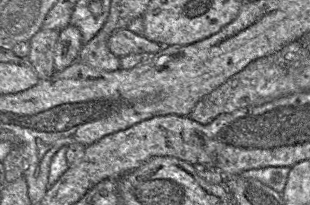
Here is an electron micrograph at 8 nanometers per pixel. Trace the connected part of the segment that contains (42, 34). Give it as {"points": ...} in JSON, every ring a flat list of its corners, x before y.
{"points":[[41,29,29,41,27,61,40,80,49,79,55,72,54,55,59,34,59,30]]}

